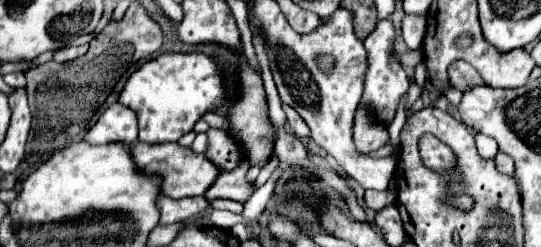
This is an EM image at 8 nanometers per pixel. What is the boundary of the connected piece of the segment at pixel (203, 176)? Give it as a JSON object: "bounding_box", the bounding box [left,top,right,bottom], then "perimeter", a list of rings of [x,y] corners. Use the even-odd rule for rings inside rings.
{"bounding_box":[129,143,221,199],"perimeter":[[[135,143],[129,147],[131,159],[137,165],[137,171],[143,175],[155,175],[159,177],[159,193],[165,197],[181,199],[181,197],[195,197],[209,189],[209,185],[217,179],[221,173],[219,167],[215,167],[209,159],[205,159],[199,153],[193,153],[191,149],[179,147],[177,143],[165,143],[165,145],[149,145],[149,143]]]}

